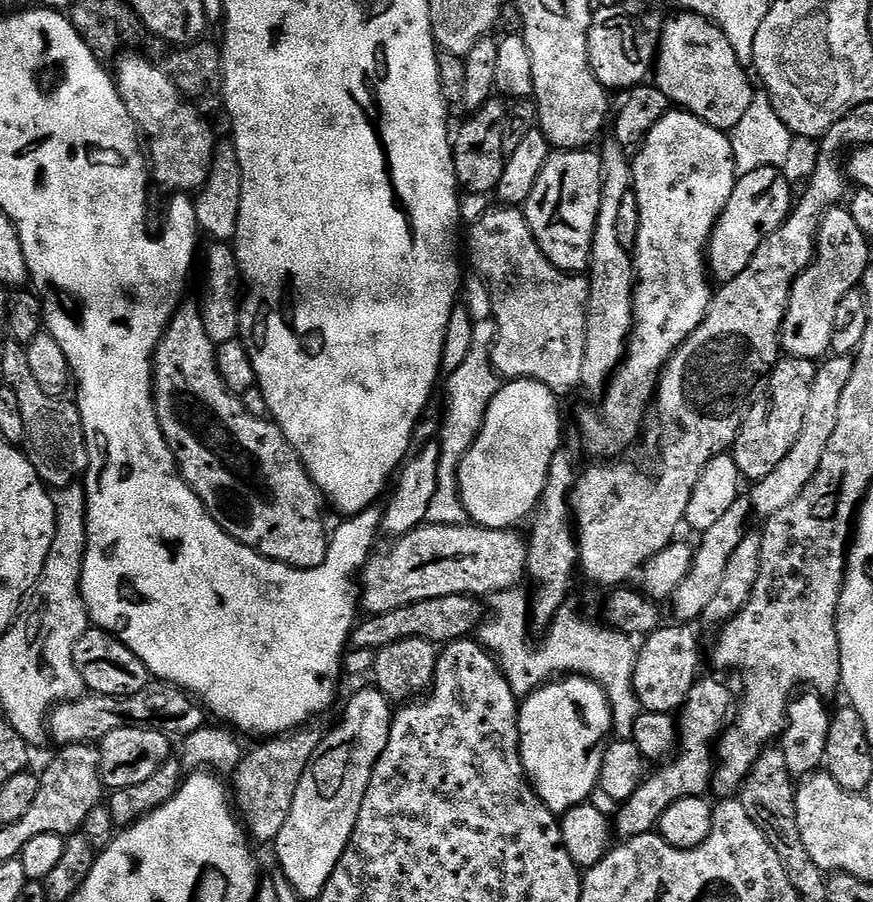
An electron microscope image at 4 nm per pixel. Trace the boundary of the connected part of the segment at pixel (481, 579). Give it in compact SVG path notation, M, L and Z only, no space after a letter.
M471 522L458 526L425 523L410 534L399 537L389 552L377 551L368 557L362 573L362 591L358 600L365 613L377 616L414 602L447 596L487 598L495 592L515 588L525 579L528 570L528 545L525 537L507 528L481 528Z

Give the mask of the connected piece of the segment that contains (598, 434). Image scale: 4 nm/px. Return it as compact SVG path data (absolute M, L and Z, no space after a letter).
M669 110L649 130L635 153L632 183L640 211L640 229L634 253L636 287L632 290L632 335L628 338L624 359L606 385L600 412L584 412L580 416L580 436L584 439L582 448L587 455L589 452L592 456L620 458L627 453L624 451L640 436L644 415L647 412L649 415L653 407L656 386L668 359L678 346L686 342L686 338L690 338L690 334L694 334L694 330L698 330L698 326L702 326L714 295L706 263L708 240L726 202L730 202L737 179L729 133L720 132L683 110Z

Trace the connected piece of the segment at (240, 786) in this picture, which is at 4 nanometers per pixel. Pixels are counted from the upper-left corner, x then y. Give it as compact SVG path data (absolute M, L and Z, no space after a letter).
M305 726L283 736L265 739L256 749L245 751L236 771L231 773L230 788L234 793L234 807L241 819L246 822L246 831L257 845L271 845L278 838L290 806L294 806L294 794L298 782L306 774L310 758L324 741L325 733L316 726Z

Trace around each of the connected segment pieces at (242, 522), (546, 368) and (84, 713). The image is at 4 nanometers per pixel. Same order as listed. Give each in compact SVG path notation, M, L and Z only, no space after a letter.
M196 302L194 304L181 303L176 310L176 315L172 317L172 321L168 324L168 330L164 333L164 337L161 338L160 345L156 347L152 397L156 403L156 413L158 414L158 422L162 426L162 434L174 454L179 475L184 477L186 483L194 490L194 494L198 494L198 498L204 503L206 510L214 518L214 522L218 522L218 526L222 526L222 530L226 534L230 534L230 538L242 542L247 548L252 548L266 558L289 564L291 568L317 568L322 566L330 543L329 529L328 532L324 529L324 520L320 517L322 493L316 487L316 483L308 477L308 471L304 469L304 463L298 458L298 454L292 449L290 442L286 442L280 427L271 419L263 420L262 418L251 416L246 410L243 399L233 394L224 385L222 374L218 372L218 366L216 365L216 349L217 345L212 343L209 335L206 334L206 328L203 326L201 305Z
M490 206L482 218L471 221L472 233L468 236L468 252L472 255L472 264L475 275L479 276L490 290L490 302L492 303L492 319L496 322L496 343L492 345L492 364L505 381L533 380L542 382L557 397L564 398L567 392L581 387L582 358L586 358L586 318L588 317L588 281L583 275L563 272L558 270L542 254L530 226L526 222L523 211L516 206Z
M150 682L146 690L122 698L85 694L79 700L68 700L57 704L48 714L47 735L56 746L69 744L91 744L104 740L110 730L119 728L153 728L170 738L183 738L194 734L194 730L205 727L206 709L183 688L175 684Z

